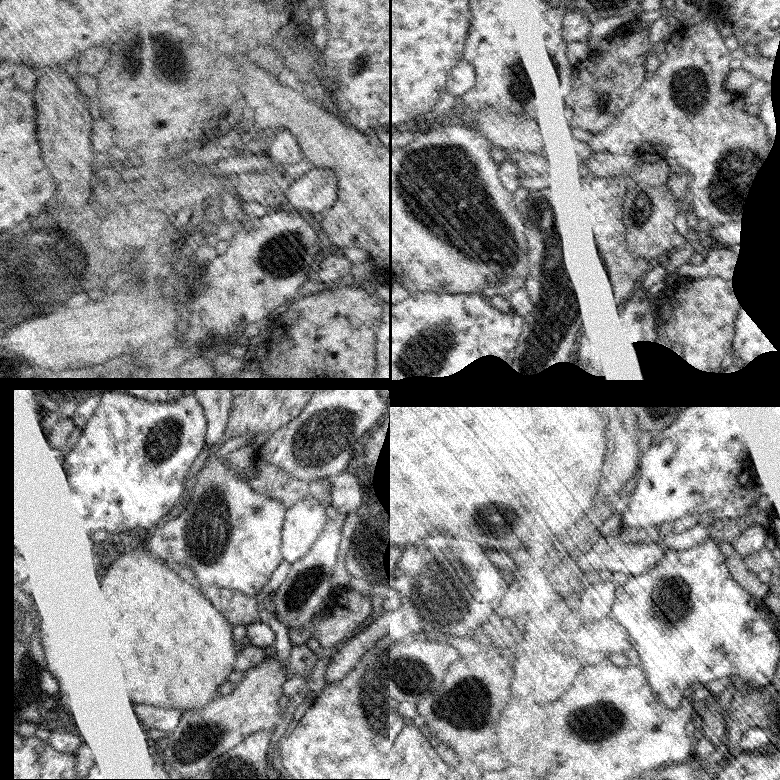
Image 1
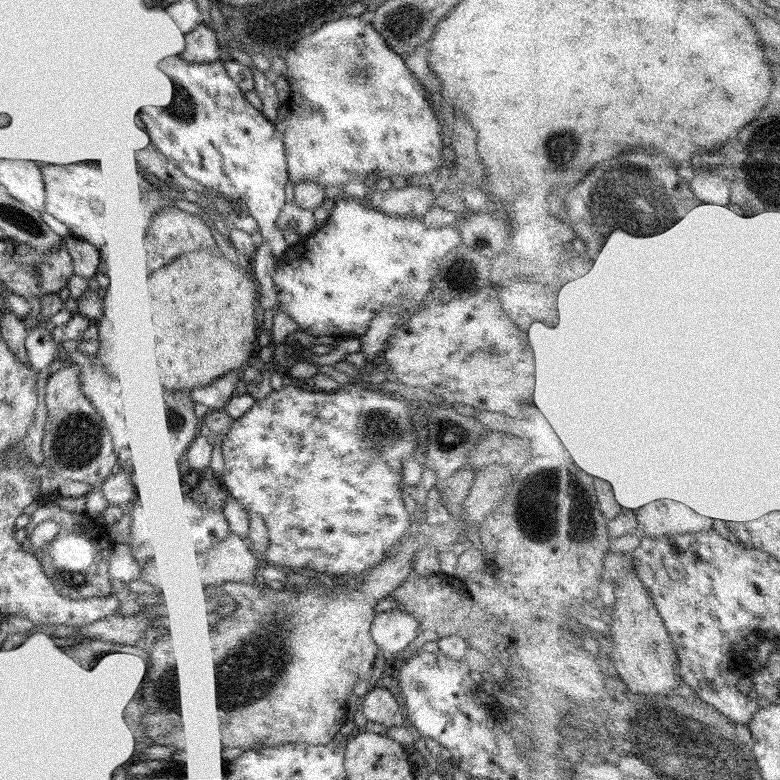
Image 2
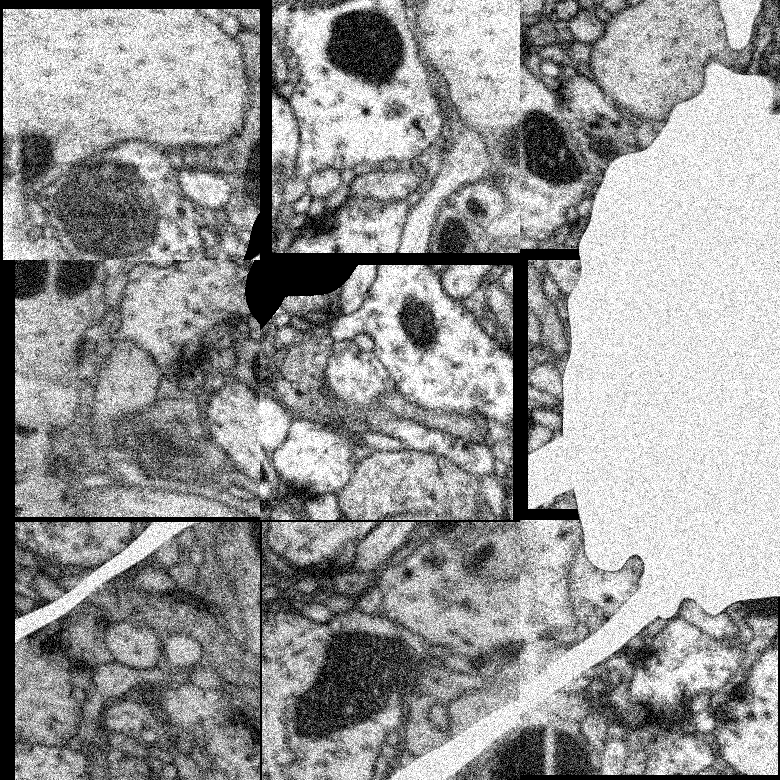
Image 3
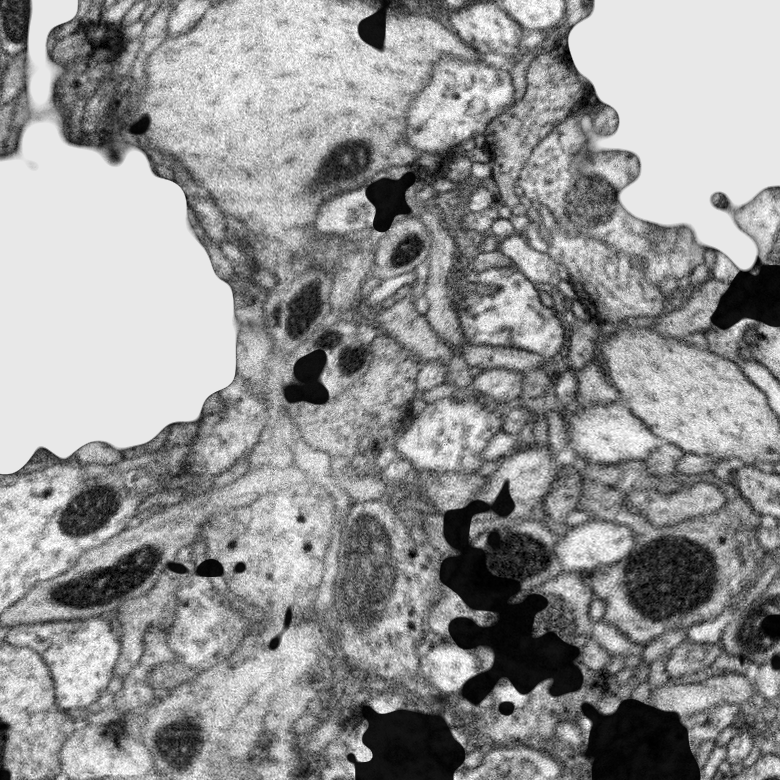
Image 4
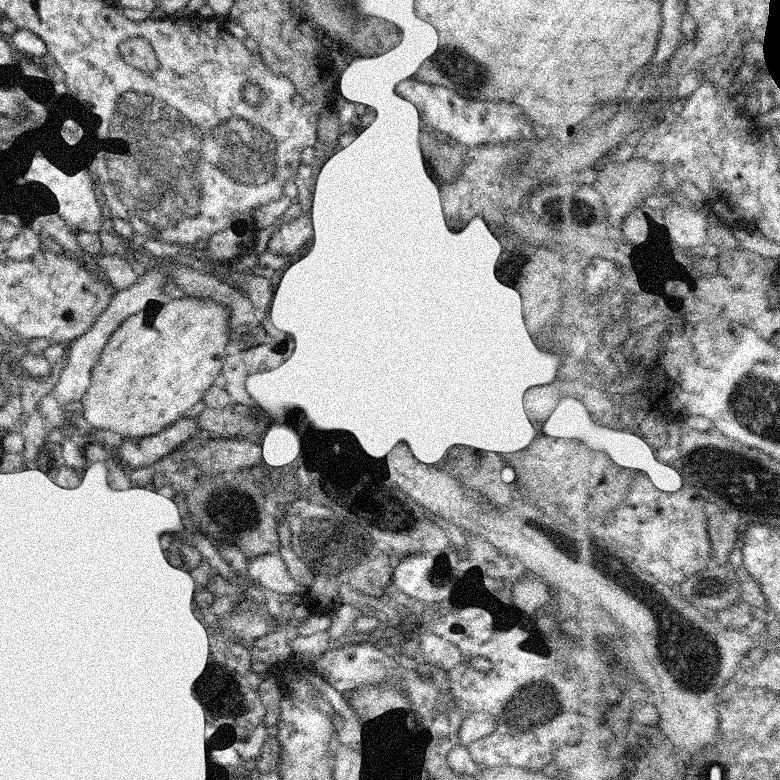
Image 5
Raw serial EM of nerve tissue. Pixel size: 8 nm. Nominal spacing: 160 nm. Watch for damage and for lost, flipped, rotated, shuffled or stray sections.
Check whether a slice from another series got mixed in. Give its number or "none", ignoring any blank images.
none

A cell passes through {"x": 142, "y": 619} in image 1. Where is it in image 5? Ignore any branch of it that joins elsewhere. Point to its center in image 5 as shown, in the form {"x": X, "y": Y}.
{"x": 159, "y": 364}

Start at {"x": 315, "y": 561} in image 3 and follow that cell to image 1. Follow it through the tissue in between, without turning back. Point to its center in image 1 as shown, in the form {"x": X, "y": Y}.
{"x": 689, "y": 620}

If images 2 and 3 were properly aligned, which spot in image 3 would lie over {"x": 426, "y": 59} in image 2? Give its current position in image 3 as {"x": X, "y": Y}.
{"x": 435, "y": 37}

